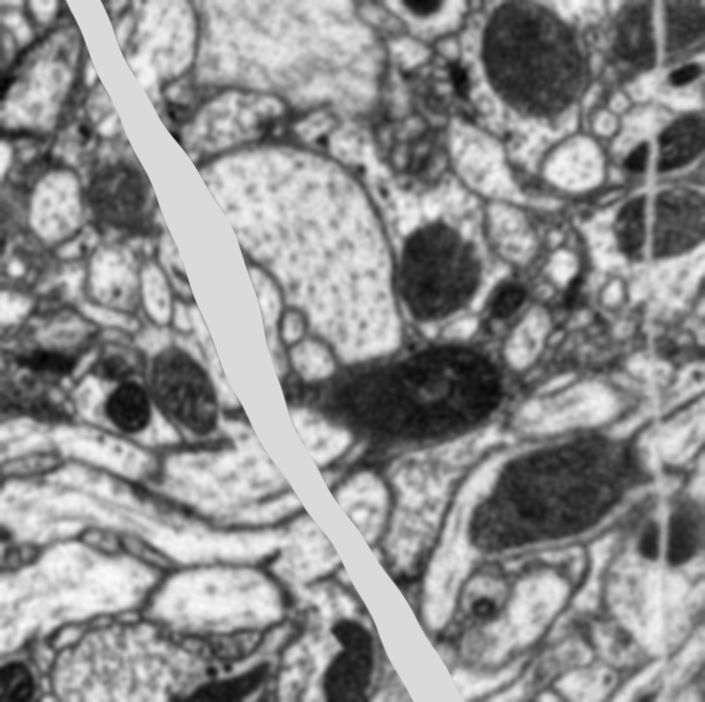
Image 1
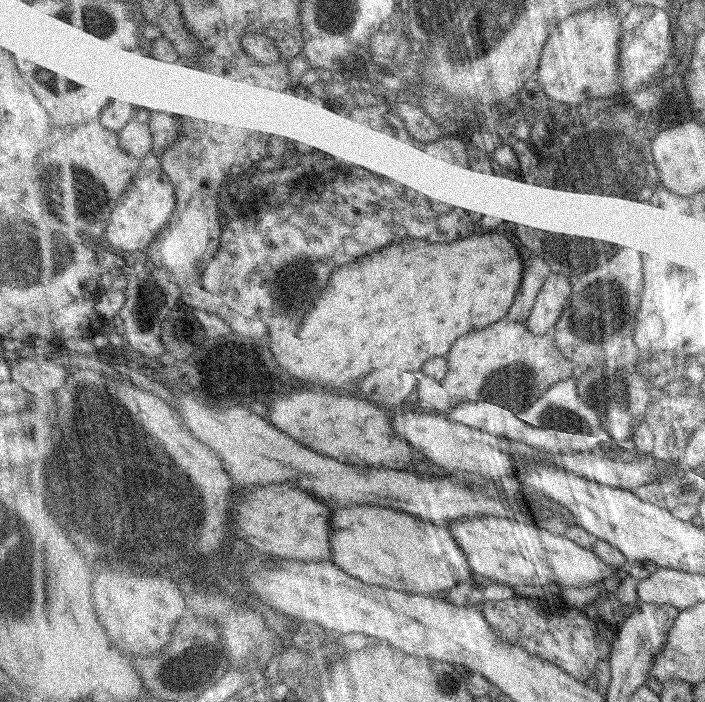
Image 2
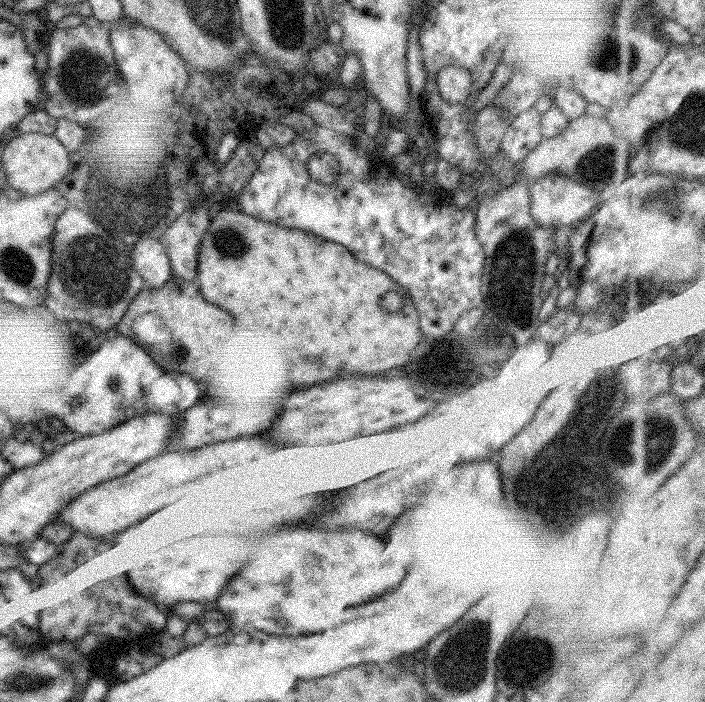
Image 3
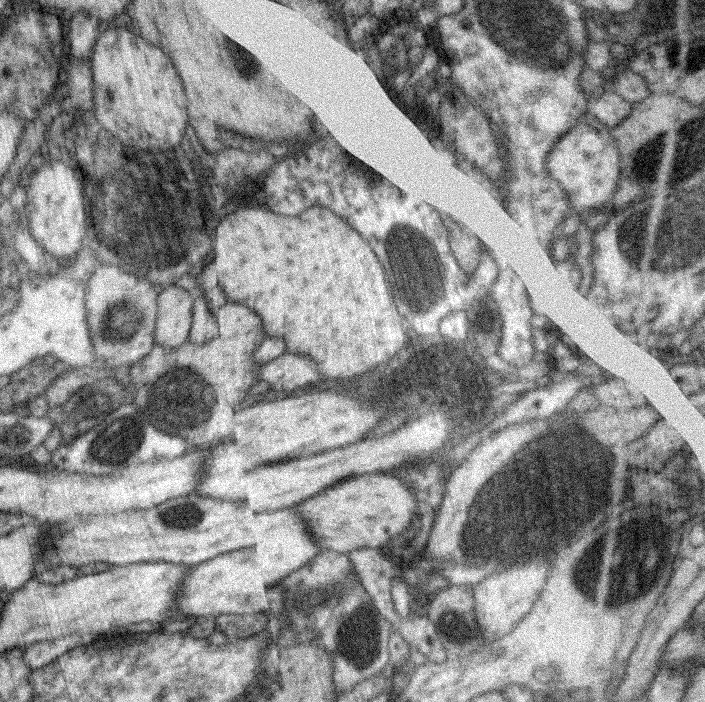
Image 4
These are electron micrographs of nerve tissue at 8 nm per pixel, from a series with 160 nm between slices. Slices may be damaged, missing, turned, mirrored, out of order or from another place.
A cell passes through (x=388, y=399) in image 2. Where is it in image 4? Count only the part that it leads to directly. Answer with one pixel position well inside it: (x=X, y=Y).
(x=289, y=373)

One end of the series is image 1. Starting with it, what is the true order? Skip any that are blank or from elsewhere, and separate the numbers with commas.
1, 4, 2, 3

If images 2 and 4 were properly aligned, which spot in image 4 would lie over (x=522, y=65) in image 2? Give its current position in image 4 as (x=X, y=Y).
(x=201, y=105)

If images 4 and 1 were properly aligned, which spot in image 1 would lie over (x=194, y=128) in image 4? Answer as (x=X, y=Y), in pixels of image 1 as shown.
(x=201, y=55)

